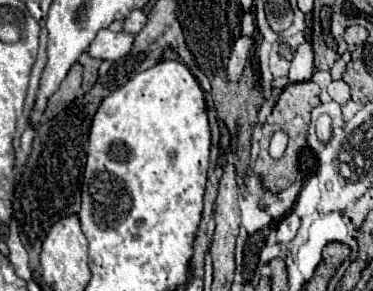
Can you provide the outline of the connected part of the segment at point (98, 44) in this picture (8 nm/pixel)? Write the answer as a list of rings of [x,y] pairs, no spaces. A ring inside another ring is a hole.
[[[99,30],[99,34],[93,38],[89,46],[89,56],[99,58],[99,60],[109,60],[115,62],[123,58],[133,46],[133,36],[125,32],[113,34],[111,30]]]

